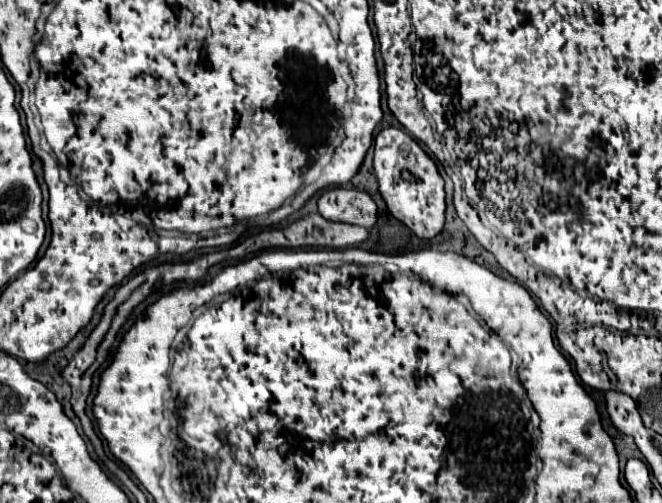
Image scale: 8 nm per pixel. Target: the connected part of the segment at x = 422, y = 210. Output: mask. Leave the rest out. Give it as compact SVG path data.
M385 128L375 138L375 174L379 180L379 192L389 212L407 224L419 238L433 238L445 224L445 182L437 170L437 164L429 154L399 128Z

